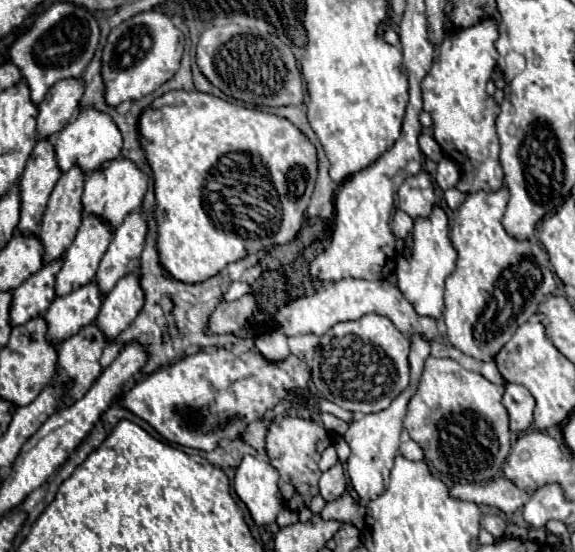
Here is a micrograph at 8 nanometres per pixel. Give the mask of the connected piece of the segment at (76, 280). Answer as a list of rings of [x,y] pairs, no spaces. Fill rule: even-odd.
[[[85,214],[81,228],[63,256],[63,268],[55,280],[57,296],[69,294],[71,290],[91,282],[95,278],[99,258],[105,254],[111,242],[111,226],[95,214]]]

